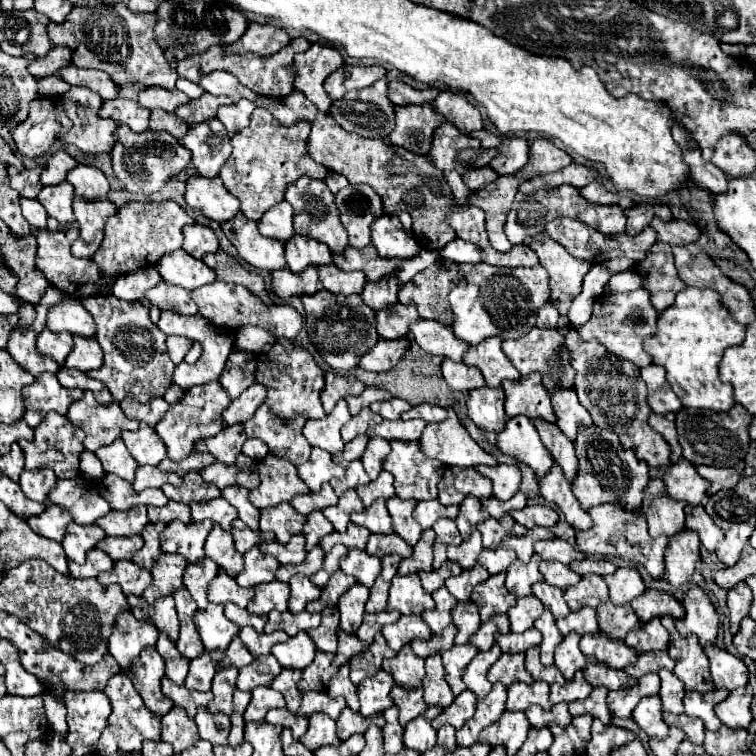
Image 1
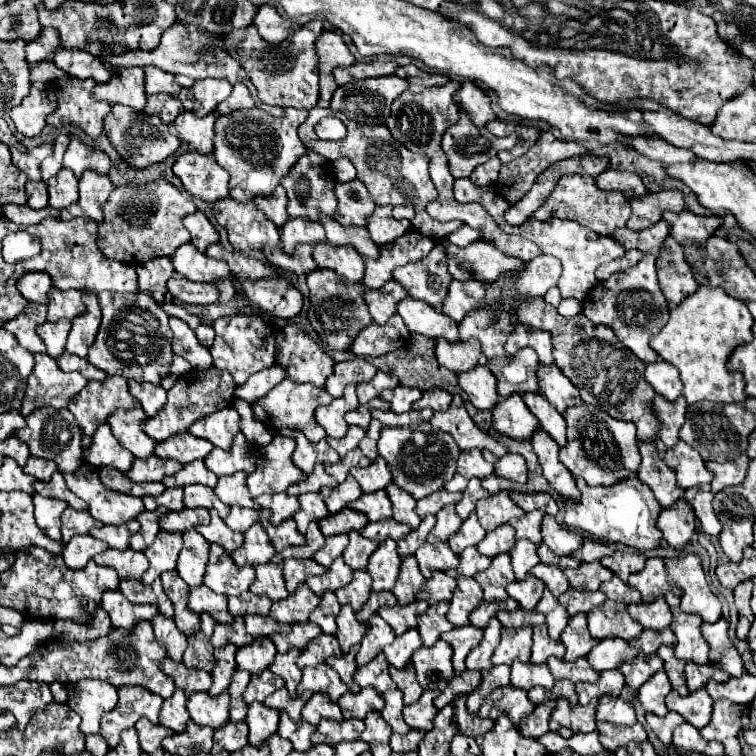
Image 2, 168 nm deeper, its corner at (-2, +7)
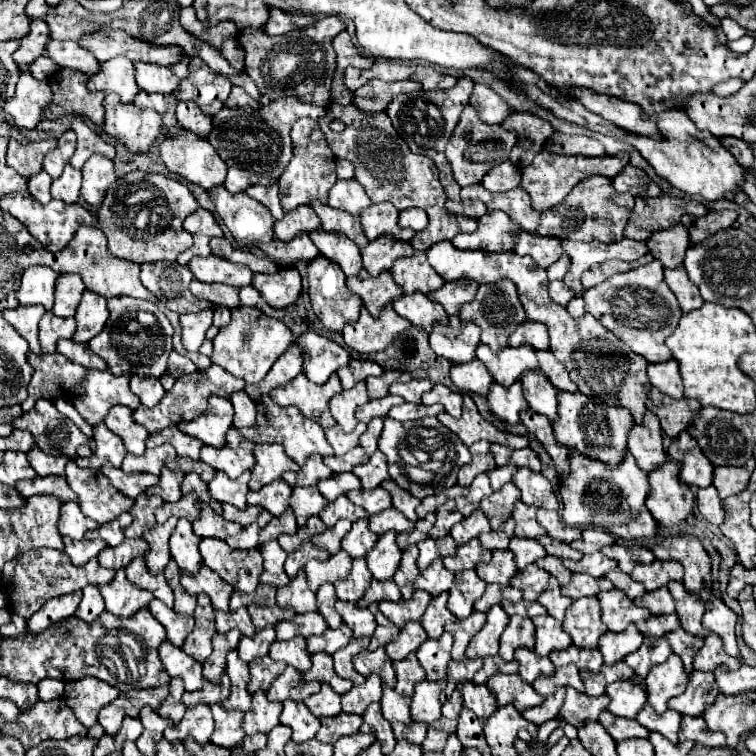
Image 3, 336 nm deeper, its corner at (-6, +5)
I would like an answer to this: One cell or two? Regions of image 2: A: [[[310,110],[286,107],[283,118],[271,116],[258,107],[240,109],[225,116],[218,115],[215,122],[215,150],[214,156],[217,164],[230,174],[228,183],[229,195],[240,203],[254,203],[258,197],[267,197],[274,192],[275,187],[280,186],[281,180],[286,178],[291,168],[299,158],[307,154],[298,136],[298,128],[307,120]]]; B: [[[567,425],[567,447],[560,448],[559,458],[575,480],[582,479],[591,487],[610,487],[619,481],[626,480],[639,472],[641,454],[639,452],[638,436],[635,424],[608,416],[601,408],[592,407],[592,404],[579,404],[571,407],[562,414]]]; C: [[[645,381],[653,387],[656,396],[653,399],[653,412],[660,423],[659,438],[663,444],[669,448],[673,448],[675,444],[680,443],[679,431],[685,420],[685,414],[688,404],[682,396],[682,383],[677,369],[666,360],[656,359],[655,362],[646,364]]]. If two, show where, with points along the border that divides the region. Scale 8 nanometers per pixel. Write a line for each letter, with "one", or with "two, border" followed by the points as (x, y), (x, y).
A: one
B: one
C: two, border (656, 394), (658, 393), (663, 398), (669, 400), (673, 400), (681, 395)

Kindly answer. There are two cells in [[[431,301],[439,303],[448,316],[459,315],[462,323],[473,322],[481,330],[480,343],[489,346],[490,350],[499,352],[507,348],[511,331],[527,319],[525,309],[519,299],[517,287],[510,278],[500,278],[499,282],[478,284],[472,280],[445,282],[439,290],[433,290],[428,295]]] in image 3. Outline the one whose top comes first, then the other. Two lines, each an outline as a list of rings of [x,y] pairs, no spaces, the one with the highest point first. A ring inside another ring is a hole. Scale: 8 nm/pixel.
[[[507,277],[500,278],[499,282],[480,284],[477,287],[475,298],[471,302],[462,304],[458,315],[462,323],[473,322],[479,326],[481,330],[480,343],[489,346],[490,350],[495,353],[507,348],[511,331],[527,319],[525,309],[519,299],[519,293],[517,293],[517,287]]]
[[[458,280],[445,282],[439,290],[429,292],[428,297],[431,301],[439,303],[445,309],[448,316],[458,315],[462,304],[471,302],[475,298],[477,287],[480,284],[472,280]]]

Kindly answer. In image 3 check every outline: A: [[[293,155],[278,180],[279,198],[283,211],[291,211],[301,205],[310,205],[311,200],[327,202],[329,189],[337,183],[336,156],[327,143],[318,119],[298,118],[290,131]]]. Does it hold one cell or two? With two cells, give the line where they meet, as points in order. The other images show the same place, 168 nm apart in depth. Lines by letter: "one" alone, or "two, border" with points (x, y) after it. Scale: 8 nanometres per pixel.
A: one

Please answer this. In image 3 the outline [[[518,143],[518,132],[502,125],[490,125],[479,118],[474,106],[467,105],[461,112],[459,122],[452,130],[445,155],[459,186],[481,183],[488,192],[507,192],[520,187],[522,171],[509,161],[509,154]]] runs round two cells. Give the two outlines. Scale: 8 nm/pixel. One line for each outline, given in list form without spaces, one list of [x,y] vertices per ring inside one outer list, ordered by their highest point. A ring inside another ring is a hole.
[[[467,105],[461,112],[459,122],[452,130],[445,155],[452,168],[452,173],[459,186],[470,186],[482,182],[485,173],[492,166],[509,160],[509,154],[518,143],[518,132],[505,129],[502,125],[490,125],[479,118],[474,106]]]
[[[509,160],[492,166],[482,178],[481,184],[488,192],[507,192],[520,187],[521,169]]]

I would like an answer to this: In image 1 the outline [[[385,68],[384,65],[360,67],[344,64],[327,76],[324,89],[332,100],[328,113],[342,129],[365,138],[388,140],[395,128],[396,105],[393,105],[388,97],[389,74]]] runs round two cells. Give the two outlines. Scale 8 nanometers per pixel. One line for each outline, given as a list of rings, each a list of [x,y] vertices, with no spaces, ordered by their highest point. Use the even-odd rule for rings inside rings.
[[[344,64],[327,76],[324,89],[332,101],[338,101],[348,91],[369,87],[383,76],[389,75],[385,68],[384,65],[360,67]]]
[[[383,76],[379,81],[360,90],[350,90],[338,101],[332,101],[328,113],[345,131],[357,133],[361,137],[388,140],[391,131],[395,128],[394,109],[388,97],[388,80]]]

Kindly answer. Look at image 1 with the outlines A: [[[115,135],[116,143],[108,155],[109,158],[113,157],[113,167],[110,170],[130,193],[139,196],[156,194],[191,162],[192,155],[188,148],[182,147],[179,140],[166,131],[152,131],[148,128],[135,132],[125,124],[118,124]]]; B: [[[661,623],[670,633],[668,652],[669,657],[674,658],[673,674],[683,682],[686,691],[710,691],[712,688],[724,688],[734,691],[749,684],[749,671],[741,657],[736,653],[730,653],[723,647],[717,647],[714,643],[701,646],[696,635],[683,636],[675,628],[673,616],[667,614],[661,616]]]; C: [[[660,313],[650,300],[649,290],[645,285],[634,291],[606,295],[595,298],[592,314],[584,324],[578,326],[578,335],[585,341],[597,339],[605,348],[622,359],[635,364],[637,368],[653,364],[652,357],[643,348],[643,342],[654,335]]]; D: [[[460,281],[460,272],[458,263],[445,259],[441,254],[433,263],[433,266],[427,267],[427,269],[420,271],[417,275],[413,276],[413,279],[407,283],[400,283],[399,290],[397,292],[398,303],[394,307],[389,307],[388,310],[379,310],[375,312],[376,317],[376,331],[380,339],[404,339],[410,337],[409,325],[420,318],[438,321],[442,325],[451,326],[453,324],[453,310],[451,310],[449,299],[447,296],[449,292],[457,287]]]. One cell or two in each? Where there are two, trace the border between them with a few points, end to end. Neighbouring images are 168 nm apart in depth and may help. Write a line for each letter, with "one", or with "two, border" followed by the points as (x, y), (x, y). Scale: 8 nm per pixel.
A: one
B: two, border (704, 646), (703, 651), (709, 662), (709, 672), (714, 687)
C: one
D: two, border (398, 302), (406, 303), (410, 301), (420, 317)

